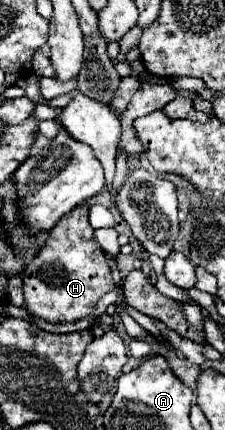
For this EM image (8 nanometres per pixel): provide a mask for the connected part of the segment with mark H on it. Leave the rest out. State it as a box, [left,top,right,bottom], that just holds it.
[24,205,114,323]

